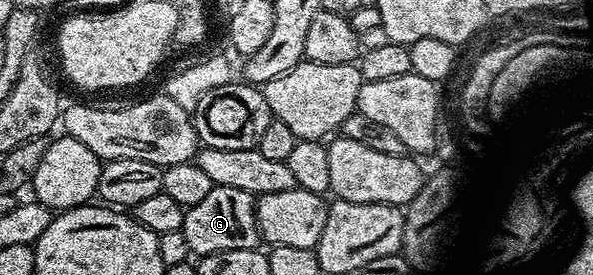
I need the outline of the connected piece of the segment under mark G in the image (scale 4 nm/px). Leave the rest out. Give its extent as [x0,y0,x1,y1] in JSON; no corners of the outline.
[181,185,260,256]

